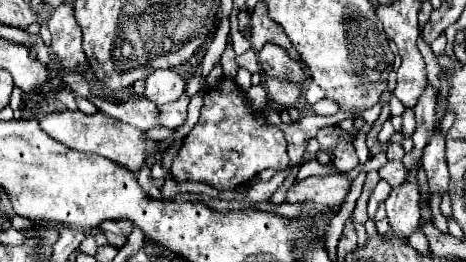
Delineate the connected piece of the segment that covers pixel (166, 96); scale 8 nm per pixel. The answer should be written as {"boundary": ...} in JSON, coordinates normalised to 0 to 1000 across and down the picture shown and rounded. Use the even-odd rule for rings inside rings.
{"boundary":[[[333,267],[311,305],[311,366],[333,397],[363,397],[388,374],[397,305],[371,267]]]}

